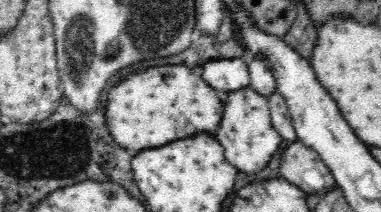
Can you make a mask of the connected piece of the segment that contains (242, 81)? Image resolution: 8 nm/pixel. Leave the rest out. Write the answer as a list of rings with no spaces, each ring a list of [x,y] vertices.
[[[240,58],[212,60],[204,66],[204,80],[222,94],[230,94],[249,86],[248,65]]]

